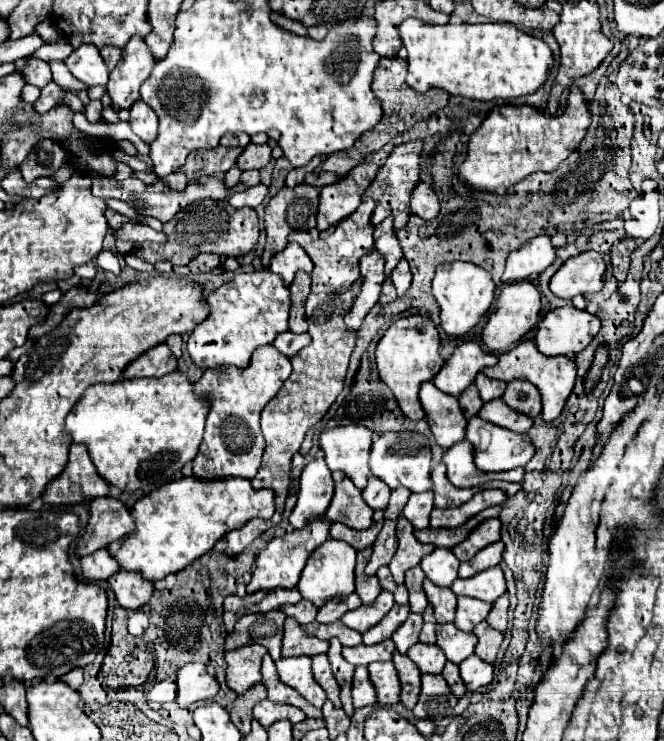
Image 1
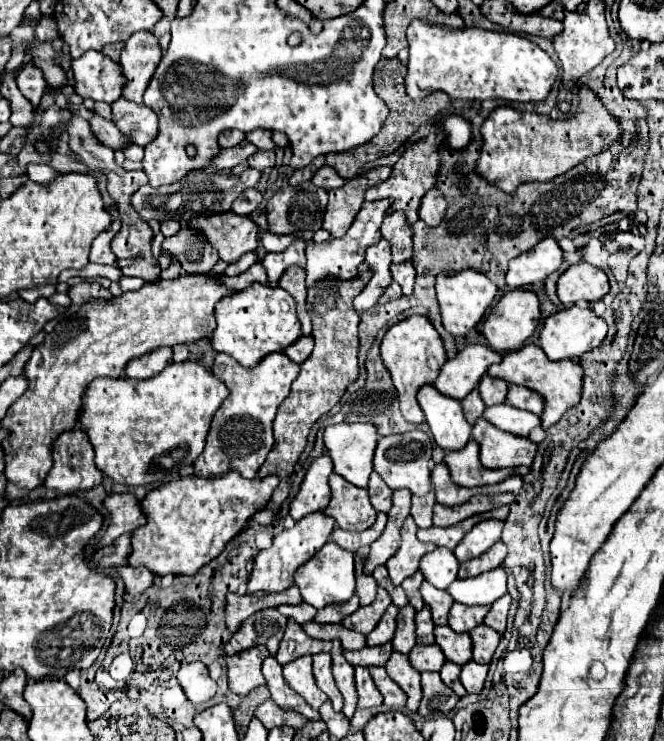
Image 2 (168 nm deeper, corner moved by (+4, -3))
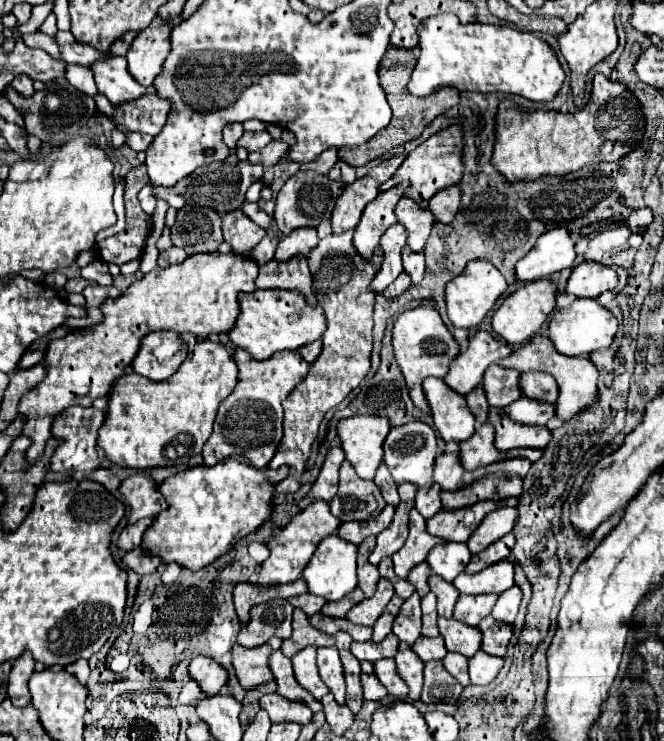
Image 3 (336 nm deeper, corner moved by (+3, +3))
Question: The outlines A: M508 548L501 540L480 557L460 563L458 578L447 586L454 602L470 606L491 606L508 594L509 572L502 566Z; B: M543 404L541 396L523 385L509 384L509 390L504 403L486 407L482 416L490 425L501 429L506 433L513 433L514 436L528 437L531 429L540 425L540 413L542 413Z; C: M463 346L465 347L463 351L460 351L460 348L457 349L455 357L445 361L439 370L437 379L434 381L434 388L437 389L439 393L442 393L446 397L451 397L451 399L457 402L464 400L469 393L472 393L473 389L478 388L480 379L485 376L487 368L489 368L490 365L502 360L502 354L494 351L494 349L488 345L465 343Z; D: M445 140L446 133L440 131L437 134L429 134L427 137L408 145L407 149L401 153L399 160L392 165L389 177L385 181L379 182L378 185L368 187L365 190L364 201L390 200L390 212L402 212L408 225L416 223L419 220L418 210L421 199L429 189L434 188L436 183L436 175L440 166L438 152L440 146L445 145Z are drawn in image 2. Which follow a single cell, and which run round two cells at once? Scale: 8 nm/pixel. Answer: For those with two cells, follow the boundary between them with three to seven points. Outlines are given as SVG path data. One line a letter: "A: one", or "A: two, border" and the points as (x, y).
A: two, border (501, 566), (496, 566), (475, 576), (458, 578)
B: two, border (504, 403), (533, 412), (539, 416)
C: one
D: one

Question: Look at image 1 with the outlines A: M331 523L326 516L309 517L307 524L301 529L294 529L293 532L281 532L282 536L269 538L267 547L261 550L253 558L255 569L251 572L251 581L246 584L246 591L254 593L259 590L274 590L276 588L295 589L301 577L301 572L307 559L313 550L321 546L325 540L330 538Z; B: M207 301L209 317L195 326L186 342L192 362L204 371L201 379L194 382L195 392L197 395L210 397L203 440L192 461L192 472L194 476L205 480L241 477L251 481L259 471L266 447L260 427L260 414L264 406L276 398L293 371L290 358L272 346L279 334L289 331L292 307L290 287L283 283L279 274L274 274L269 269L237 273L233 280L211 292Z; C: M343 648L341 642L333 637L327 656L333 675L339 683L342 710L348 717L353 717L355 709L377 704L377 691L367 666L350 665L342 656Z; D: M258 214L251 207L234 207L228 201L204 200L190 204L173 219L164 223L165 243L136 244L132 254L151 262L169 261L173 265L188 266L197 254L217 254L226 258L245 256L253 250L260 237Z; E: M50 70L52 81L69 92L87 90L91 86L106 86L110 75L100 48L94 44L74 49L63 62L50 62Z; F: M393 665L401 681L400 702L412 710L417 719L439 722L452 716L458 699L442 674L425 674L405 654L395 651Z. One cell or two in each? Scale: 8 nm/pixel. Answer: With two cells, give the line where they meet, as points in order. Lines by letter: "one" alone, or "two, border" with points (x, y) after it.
A: one
B: two, border (271, 345), (265, 344), (257, 347), (244, 368), (228, 366), (210, 368), (204, 371)
C: two, border (356, 667), (351, 683), (351, 700), (352, 705), (356, 708)
D: one
E: two, border (63, 62), (72, 75), (83, 84), (90, 86)
F: two, border (422, 675), (417, 701), (412, 709)

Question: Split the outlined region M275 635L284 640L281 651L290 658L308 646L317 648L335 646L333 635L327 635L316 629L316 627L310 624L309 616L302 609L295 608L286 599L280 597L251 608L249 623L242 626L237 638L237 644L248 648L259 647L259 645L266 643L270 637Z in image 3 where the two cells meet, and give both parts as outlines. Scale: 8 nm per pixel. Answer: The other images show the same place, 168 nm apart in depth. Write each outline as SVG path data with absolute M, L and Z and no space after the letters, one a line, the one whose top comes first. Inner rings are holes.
M275 598L255 605L250 610L249 623L243 625L237 644L244 647L259 647L270 637L289 639L293 632L293 612L295 607L284 598Z
M295 608L291 626L293 627L292 635L283 641L281 647L282 653L287 657L292 658L308 646L317 648L335 646L334 636L316 629L310 624L309 616L300 608Z

